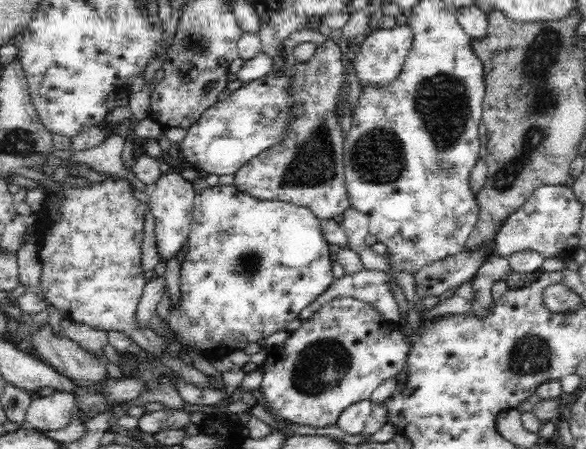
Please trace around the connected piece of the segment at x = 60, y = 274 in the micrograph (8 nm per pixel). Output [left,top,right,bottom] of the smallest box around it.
[40,178,162,354]

